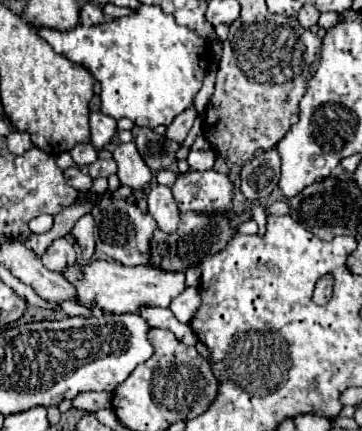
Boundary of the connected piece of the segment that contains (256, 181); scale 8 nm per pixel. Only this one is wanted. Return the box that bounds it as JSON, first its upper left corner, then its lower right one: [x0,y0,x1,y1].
[240,148,280,200]

